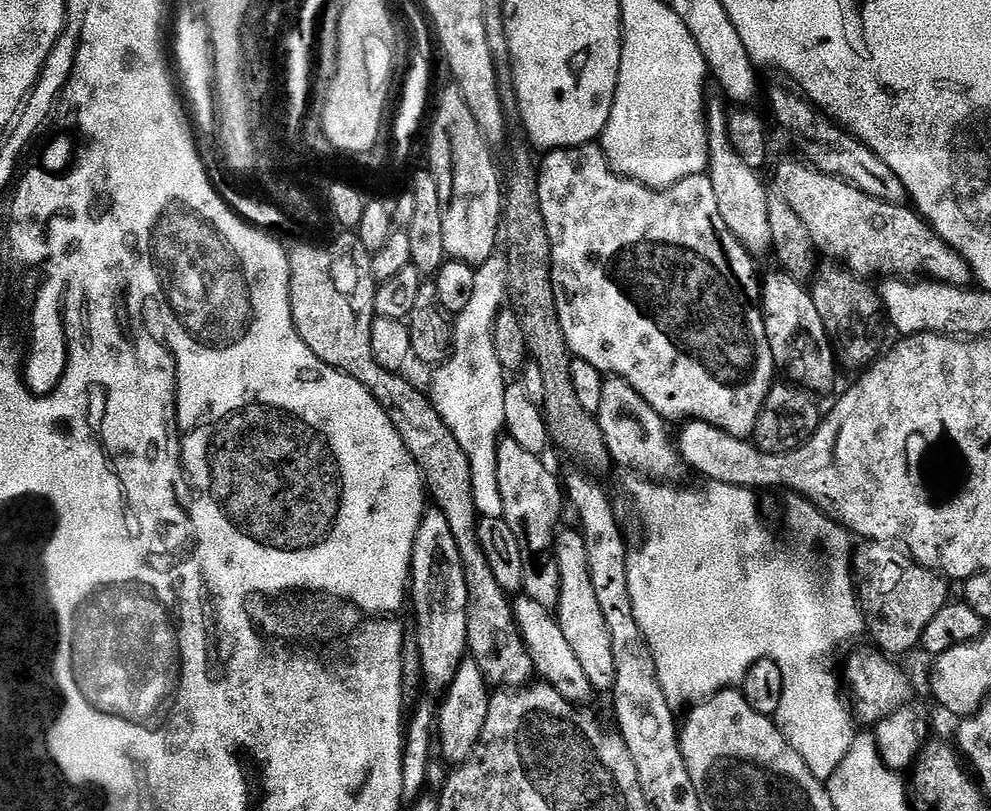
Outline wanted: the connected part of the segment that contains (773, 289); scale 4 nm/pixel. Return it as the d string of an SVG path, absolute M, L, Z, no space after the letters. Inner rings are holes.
M775 271L772 280L762 286L762 307L766 322L766 338L770 342L770 354L774 354L777 373L789 385L808 394L828 392L836 380L837 361L834 359L832 343L828 341L826 326L814 306L811 291L799 284L784 271Z

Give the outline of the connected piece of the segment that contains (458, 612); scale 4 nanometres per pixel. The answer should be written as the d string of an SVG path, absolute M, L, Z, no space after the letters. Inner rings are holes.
M428 510L424 513L424 520L420 524L420 529L416 535L414 550L412 551L412 575L410 577L410 604L416 607L416 648L420 651L420 668L424 671L424 680L428 683L428 688L432 692L447 693L460 670L460 665L464 663L469 655L468 651L468 595L466 594L466 574L462 570L462 554L458 554L458 542L454 542L454 534L450 534L450 525L441 512Z

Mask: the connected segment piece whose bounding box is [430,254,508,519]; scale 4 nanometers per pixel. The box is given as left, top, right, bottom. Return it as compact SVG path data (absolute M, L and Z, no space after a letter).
M493 254L486 263L476 268L474 278L474 295L470 298L466 310L462 310L454 320L454 339L452 355L435 369L432 376L432 405L438 410L442 422L450 426L450 434L458 438L458 446L466 450L466 458L470 458L470 478L474 482L474 502L481 517L498 519L503 517L502 494L498 488L498 450L497 444L502 439L506 422L506 373L498 362L498 354L494 350L492 328L496 324L496 315L506 304L506 285L508 282L508 258L504 254Z

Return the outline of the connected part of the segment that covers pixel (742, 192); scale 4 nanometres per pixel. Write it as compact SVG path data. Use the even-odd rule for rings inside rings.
M709 95L706 100L706 119L708 122L708 166L706 175L712 180L714 198L718 198L718 214L722 214L722 222L734 234L736 241L751 252L753 257L760 258L763 252L773 251L770 214L768 207L770 198L760 181L761 173L755 168L746 166L730 146L728 137L728 117L726 115L726 100L723 95Z

